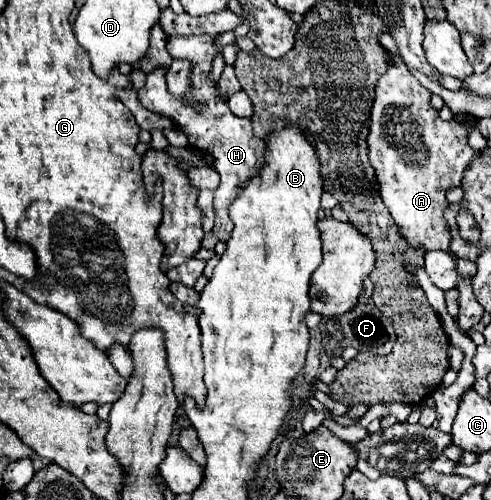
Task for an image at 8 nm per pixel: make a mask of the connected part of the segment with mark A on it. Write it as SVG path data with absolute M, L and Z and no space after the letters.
M387 55L389 69L379 77L375 89L375 103L371 111L371 127L369 127L369 159L375 169L379 181L379 193L389 213L397 221L403 237L413 247L423 249L445 249L449 251L449 229L443 221L443 209L447 205L445 191L449 187L459 187L463 179L463 171L475 151L467 143L467 131L457 121L443 121L439 113L431 107L431 93L409 73L407 65L399 55Z

